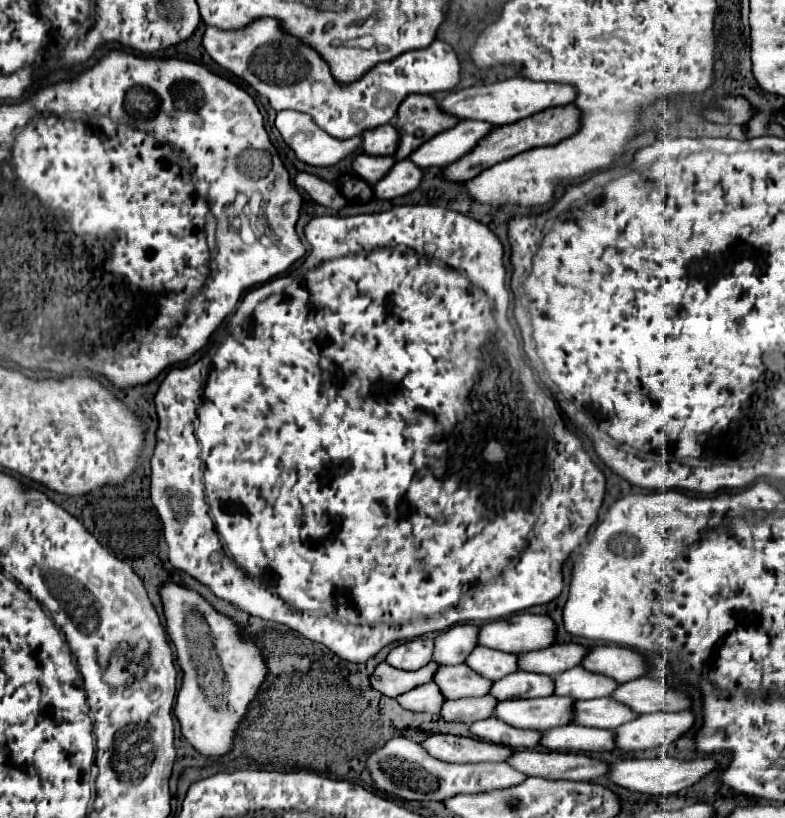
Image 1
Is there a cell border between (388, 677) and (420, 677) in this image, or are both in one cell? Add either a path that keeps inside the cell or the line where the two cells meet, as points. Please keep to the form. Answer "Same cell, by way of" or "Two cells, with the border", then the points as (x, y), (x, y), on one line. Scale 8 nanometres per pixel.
Same cell, by way of (404, 678)

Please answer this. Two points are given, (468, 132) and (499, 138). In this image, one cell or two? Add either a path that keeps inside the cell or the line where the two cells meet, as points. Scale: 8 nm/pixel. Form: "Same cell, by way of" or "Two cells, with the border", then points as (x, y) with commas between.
Two cells, with the border (443, 168), (467, 155), (471, 148), (474, 148), (487, 134), (491, 133), (491, 130), (495, 129), (495, 126)

